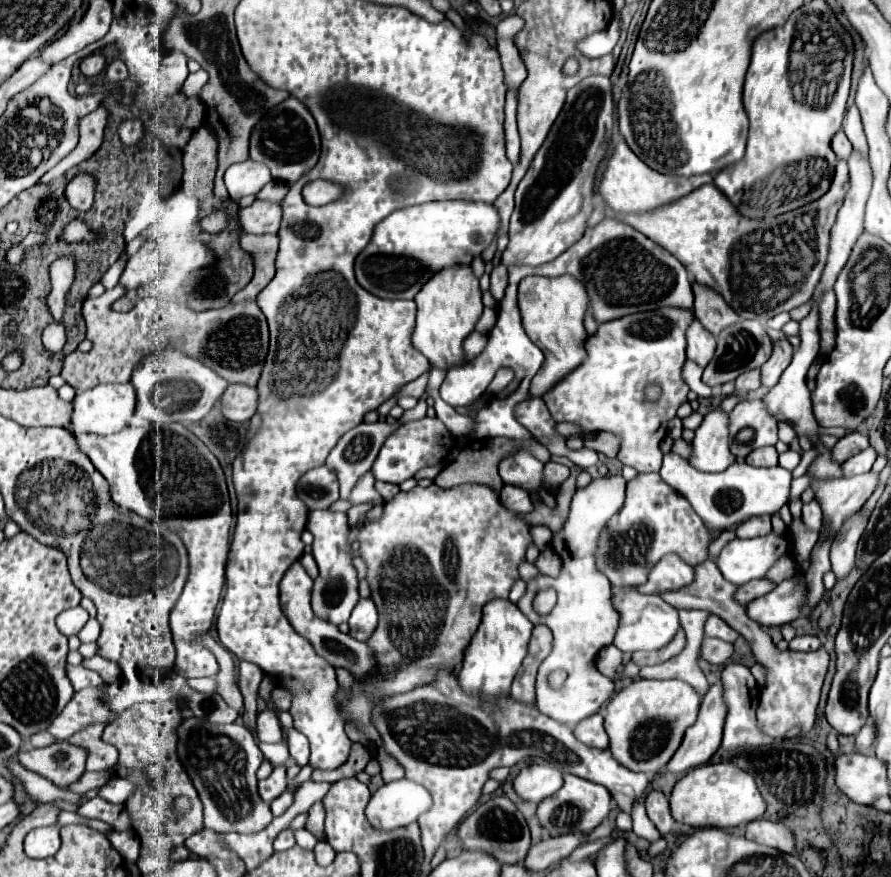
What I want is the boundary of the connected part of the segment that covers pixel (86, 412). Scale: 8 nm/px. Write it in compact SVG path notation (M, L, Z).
M99 384L91 390L85 390L75 396L73 400L73 418L71 418L71 430L75 434L99 434L109 436L115 432L121 432L123 428L135 428L135 426L151 426L153 422L149 418L137 416L137 392L127 384Z

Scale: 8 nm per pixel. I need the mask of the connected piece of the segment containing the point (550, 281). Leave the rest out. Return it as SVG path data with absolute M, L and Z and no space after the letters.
M569 274L559 278L543 278L543 276L529 276L523 278L519 284L519 310L525 324L527 336L537 344L543 354L545 362L531 380L531 396L543 398L555 386L561 382L567 374L571 374L575 368L579 368L585 358L585 338L587 332L583 328L583 316L587 312L587 292L583 290L581 282L575 282Z

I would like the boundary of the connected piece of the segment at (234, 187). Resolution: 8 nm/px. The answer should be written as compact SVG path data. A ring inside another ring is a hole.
M245 160L245 162L233 164L225 172L225 186L233 200L239 200L249 194L257 194L271 180L273 180L273 176L271 176L269 168L255 160Z

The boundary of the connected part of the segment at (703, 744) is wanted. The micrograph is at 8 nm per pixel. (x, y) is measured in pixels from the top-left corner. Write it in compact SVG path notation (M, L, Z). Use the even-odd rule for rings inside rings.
M721 682L713 684L703 698L697 722L687 728L685 738L669 764L665 766L667 772L679 774L703 766L721 746L721 730L725 722L725 706L721 700L723 686Z

